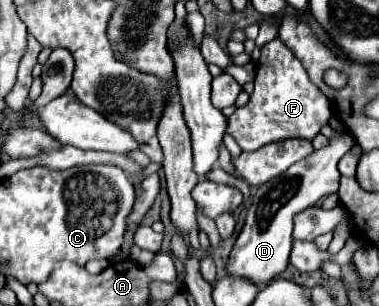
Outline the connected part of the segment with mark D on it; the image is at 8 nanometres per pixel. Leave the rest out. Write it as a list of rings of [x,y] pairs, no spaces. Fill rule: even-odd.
[[[343,132],[333,136],[327,146],[313,150],[307,158],[293,164],[285,174],[265,182],[257,188],[251,198],[251,206],[247,210],[247,218],[243,230],[239,232],[225,270],[229,276],[245,278],[257,286],[269,284],[275,276],[279,276],[289,264],[289,252],[293,242],[293,216],[309,206],[315,206],[321,198],[339,190],[339,158],[349,152],[355,144],[351,132]]]

